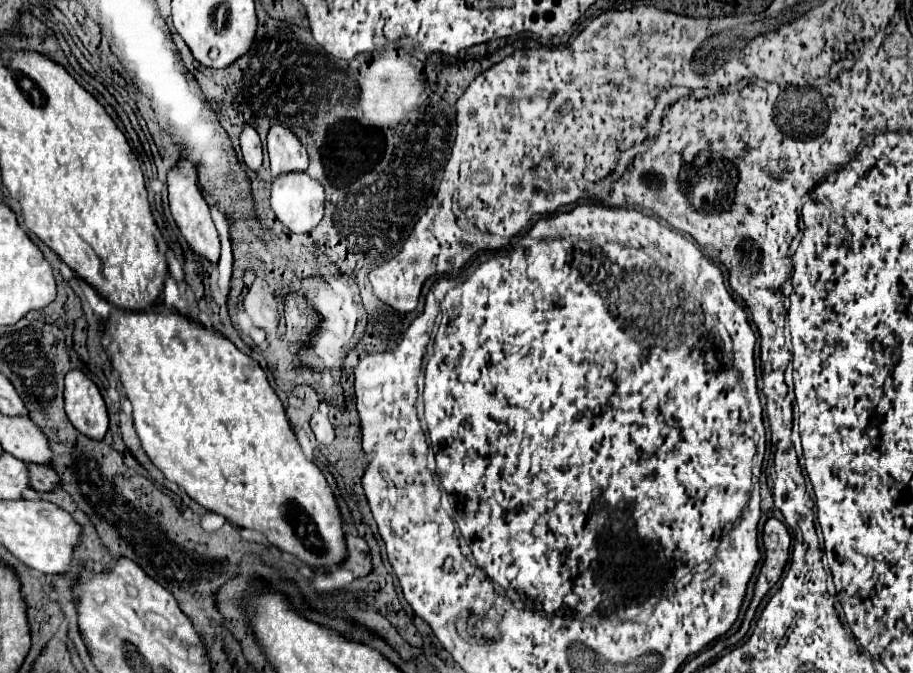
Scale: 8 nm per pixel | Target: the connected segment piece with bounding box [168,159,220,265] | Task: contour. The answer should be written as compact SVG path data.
M188 159L180 161L178 169L172 169L168 173L168 199L170 199L170 213L182 233L182 237L188 241L188 245L192 247L194 253L198 253L200 257L208 259L210 263L218 263L220 259L220 237L218 231L214 227L214 221L210 217L210 209L204 201L204 197L200 195L200 189L196 185L196 171L194 165Z

